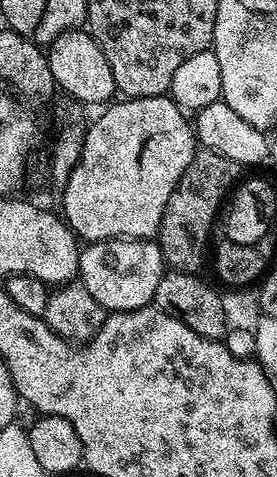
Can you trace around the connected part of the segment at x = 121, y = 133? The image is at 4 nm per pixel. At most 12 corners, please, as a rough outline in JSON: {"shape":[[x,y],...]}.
{"shape":[[169,94],[114,101],[61,188],[86,243],[154,239],[196,154]]}

